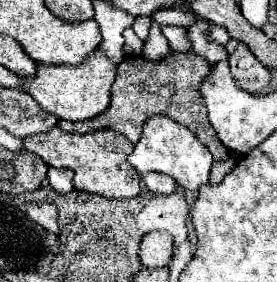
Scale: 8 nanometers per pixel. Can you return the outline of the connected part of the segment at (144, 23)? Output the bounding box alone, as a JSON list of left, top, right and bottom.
[132,17,152,41]

